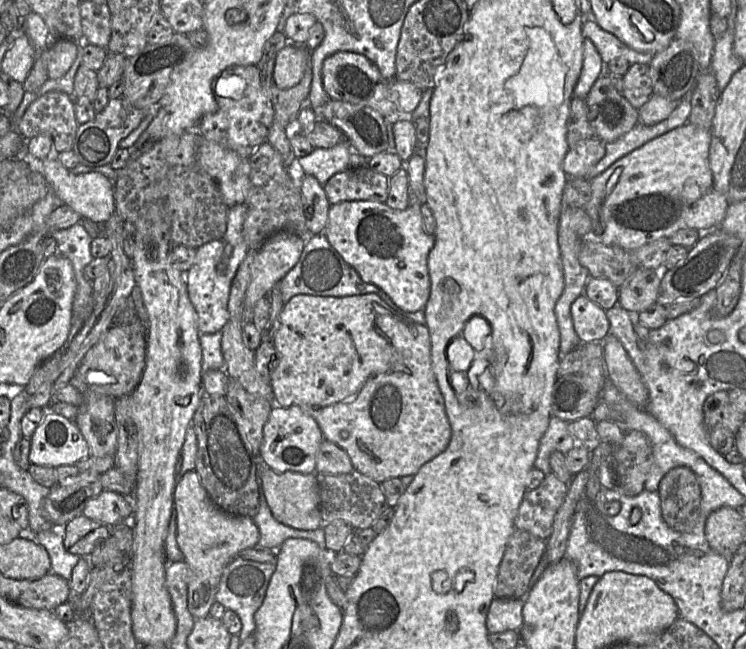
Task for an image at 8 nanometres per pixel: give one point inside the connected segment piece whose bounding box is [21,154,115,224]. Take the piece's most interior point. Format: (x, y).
(91, 195)

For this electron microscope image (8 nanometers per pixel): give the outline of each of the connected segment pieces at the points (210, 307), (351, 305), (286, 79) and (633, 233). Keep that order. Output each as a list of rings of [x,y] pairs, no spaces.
[[[246,203],[230,208],[224,236],[196,249],[195,262],[185,274],[188,296],[197,312],[200,334],[221,332],[229,319],[228,300],[232,281],[249,251],[242,236],[247,210]]]
[[[375,293],[344,297],[314,296],[299,294],[293,296],[280,315],[280,328],[273,338],[277,351],[278,363],[272,374],[271,387],[276,405],[288,408],[300,407],[313,417],[322,431],[324,440],[335,443],[349,456],[354,469],[379,484],[391,478],[415,476],[427,462],[441,454],[449,445],[452,429],[446,414],[445,401],[437,384],[431,364],[431,340],[429,329],[393,310],[379,295]]]
[[[288,43],[276,57],[273,71],[276,86],[287,89],[298,84],[306,68],[307,56],[304,45]]]
[[[686,123],[632,151],[591,179],[592,196],[585,211],[593,225],[592,233],[606,246],[632,252],[659,238],[669,238],[679,229],[713,230],[720,226],[730,202],[713,185],[709,162],[711,137],[712,129]]]

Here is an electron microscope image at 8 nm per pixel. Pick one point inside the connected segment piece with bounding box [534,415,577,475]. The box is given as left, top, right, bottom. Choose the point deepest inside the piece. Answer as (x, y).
(557, 437)

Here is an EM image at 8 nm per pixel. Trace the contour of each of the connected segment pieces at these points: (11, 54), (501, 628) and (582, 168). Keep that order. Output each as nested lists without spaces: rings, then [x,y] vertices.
[[[23,33],[13,41],[5,53],[1,69],[14,80],[24,83],[35,59],[36,50],[28,36]]]
[[[494,598],[486,616],[488,633],[501,633],[507,630],[519,631],[522,622],[524,599]]]
[[[592,137],[569,146],[562,163],[568,177],[586,177],[586,174],[604,157],[606,143]]]

